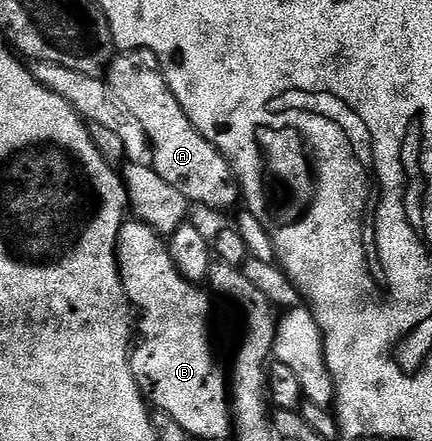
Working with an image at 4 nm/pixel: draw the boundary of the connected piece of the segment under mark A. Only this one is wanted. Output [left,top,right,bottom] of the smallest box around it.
[105,50,241,208]

